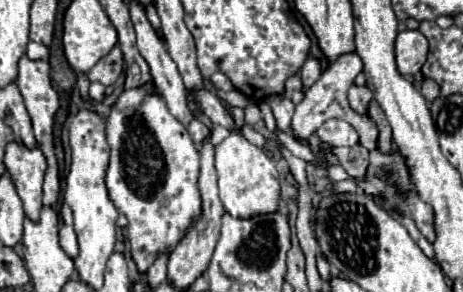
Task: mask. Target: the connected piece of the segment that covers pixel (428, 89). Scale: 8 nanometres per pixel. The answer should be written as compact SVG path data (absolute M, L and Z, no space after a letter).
M424 80L424 84L422 84L420 92L422 92L422 96L424 96L428 102L432 102L432 100L436 100L436 98L438 98L440 88L438 88L438 84L436 84L434 80Z

